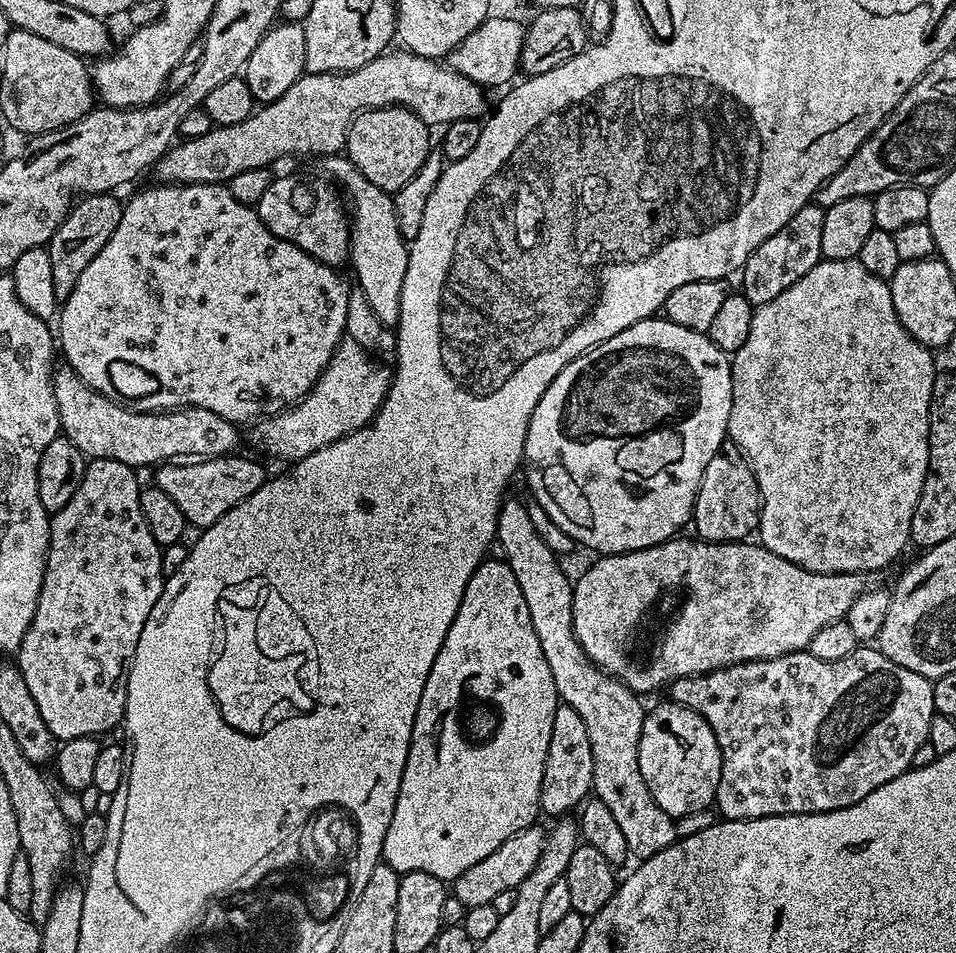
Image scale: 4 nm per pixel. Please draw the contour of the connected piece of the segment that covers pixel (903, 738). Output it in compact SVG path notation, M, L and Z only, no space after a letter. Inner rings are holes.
M858 646L854 650L854 654L846 654L846 658L842 658L838 662L822 662L822 658L814 658L814 654L810 654L806 650L803 652L791 652L790 654L782 654L778 658L770 658L769 660L751 660L745 664L735 664L734 666L726 666L719 668L713 672L707 672L705 676L687 676L686 678L678 678L672 681L670 685L671 703L681 704L690 710L694 710L702 717L705 722L712 727L716 735L716 741L720 747L720 753L724 761L722 762L722 774L718 782L718 790L716 791L715 807L718 809L719 815L726 820L753 820L754 818L766 818L767 816L789 816L790 814L814 814L815 812L829 812L830 810L842 810L846 806L854 806L854 802L862 802L862 798L866 798L866 794L870 794L874 790L878 790L878 786L886 786L886 782L890 782L890 778L898 778L902 773L908 771L912 767L912 759L918 751L918 746L922 746L928 742L930 734L930 722L936 716L936 707L934 706L934 690L932 689L933 681L926 679L922 674L914 674L914 670L906 670L906 666L898 666L894 662L890 662L890 658L886 658L886 654L882 654L879 647L876 646Z

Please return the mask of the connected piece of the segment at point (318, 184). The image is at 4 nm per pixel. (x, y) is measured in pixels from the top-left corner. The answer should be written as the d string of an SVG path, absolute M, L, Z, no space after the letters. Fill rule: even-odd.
M277 175L254 207L260 221L275 236L298 246L298 250L306 250L306 254L318 258L318 262L340 266L350 256L350 220L337 185L324 180Z

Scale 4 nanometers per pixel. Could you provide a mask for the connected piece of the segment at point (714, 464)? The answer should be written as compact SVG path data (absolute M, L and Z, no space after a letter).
M735 446L719 448L702 474L694 509L695 535L709 542L744 542L760 527L760 491L748 461Z

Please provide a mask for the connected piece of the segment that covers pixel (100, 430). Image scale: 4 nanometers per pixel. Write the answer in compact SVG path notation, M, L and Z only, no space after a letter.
M67 366L57 367L53 371L52 385L54 402L58 406L60 431L67 440L74 442L74 446L78 446L78 450L84 452L85 457L94 460L117 460L131 468L143 470L143 468L151 469L153 466L173 462L217 460L219 456L237 451L236 443L240 440L239 434L236 433L239 432L237 425L231 420L214 414L214 410L173 408L171 412L131 412L129 408L123 408L110 398L98 394L89 384L84 384L79 374Z

